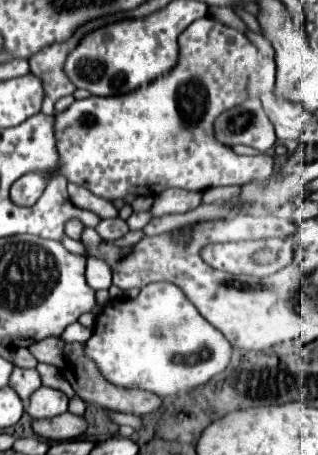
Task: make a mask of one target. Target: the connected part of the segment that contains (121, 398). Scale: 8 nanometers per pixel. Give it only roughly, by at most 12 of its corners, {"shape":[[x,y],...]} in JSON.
{"shape":[[61,337],[33,343],[85,403],[145,415],[161,405],[151,391],[115,387]]}

